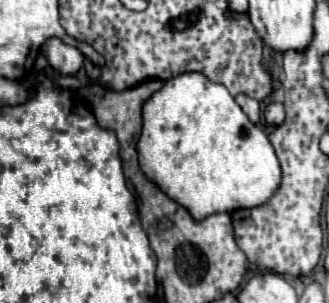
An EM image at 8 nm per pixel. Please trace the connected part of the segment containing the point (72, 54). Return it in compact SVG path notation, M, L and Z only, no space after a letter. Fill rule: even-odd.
M59 39L45 41L41 47L49 65L61 75L75 75L79 67L83 67L83 55L79 49L65 45Z

